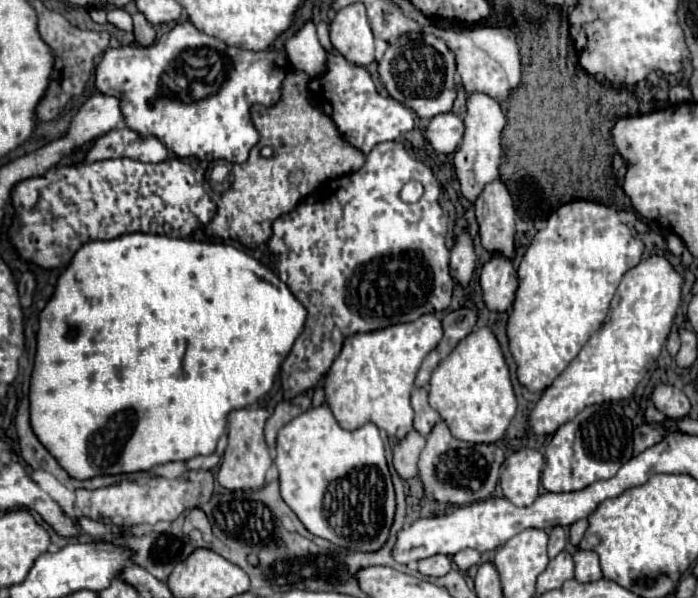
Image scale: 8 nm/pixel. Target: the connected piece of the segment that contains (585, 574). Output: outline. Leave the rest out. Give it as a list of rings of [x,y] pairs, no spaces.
[[[576,550],[574,552],[574,564],[576,564],[574,578],[578,582],[594,582],[594,580],[602,578],[598,554],[594,554],[592,550]]]

